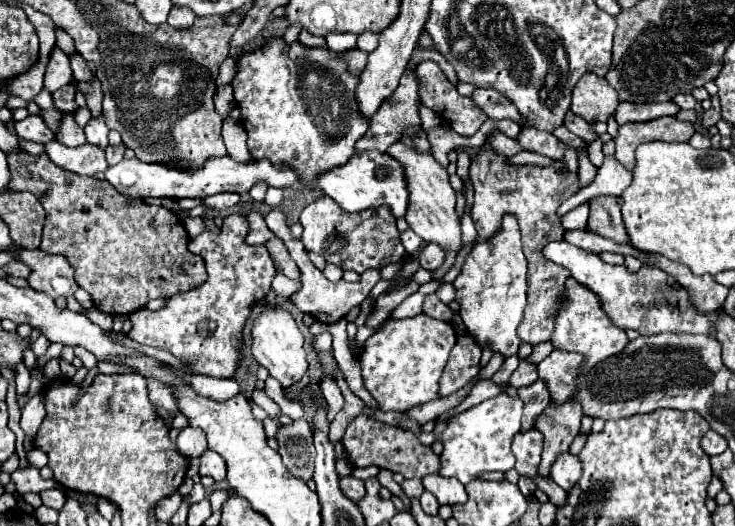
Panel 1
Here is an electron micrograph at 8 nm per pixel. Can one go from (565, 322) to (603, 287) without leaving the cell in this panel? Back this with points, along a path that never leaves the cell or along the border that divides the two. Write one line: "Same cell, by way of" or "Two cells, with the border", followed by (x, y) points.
Two cells, with the border (571, 276), (578, 283), (588, 287), (589, 290), (598, 295), (608, 317), (618, 327), (627, 330)

